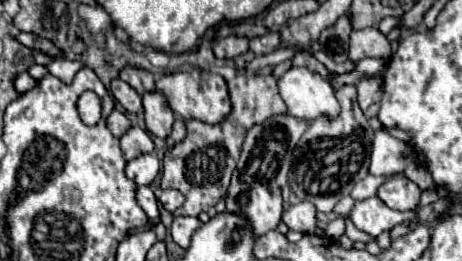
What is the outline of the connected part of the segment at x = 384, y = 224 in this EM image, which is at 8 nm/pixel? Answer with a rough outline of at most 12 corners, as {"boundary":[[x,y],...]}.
{"boundary":[[379,197],[357,201],[349,219],[377,237],[417,219],[417,209],[393,211]]}

